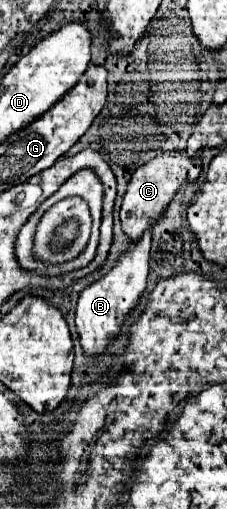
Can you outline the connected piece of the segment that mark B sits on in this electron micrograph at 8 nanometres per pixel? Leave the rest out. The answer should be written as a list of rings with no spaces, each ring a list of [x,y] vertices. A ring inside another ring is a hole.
[[[146,230],[140,240],[130,242],[128,250],[120,254],[120,258],[106,276],[92,282],[80,292],[76,306],[76,328],[80,334],[80,344],[86,354],[102,354],[104,348],[120,332],[126,314],[138,304],[138,298],[146,288],[148,258],[150,258],[150,232]]]

